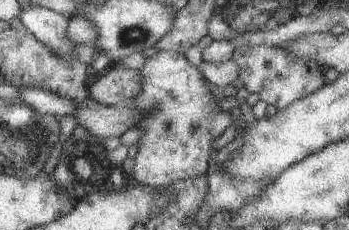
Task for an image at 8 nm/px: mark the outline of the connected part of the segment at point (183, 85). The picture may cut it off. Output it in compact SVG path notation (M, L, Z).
M161 50L148 57L139 71L142 75L142 89L135 98L126 102L146 113L137 125L147 131L135 143L138 151L131 170L133 181L144 187L163 187L176 180L205 176L208 173L207 159L210 159L209 143L219 137L227 125L231 125L231 113L221 112L216 107L216 100L209 94L199 69L189 65L184 54Z

